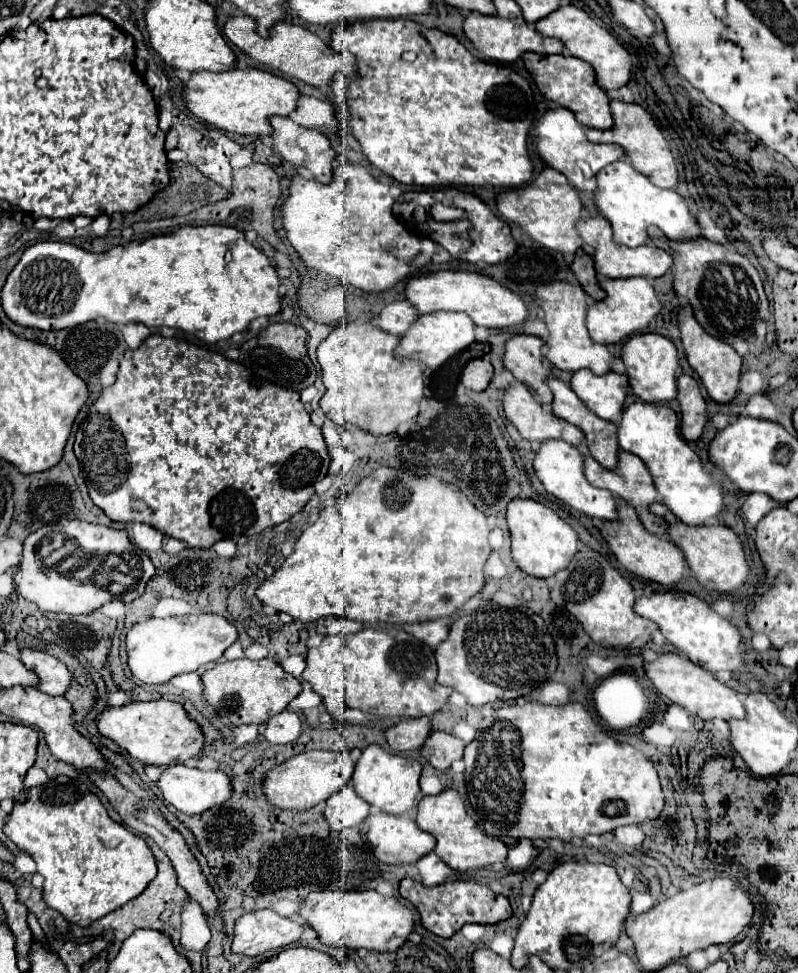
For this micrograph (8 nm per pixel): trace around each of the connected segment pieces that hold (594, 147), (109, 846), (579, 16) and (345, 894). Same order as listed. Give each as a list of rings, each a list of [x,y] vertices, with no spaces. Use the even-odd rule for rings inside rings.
[[[565,107],[549,109],[535,123],[535,131],[537,131],[537,151],[539,151],[541,159],[549,167],[553,167],[559,173],[563,173],[577,191],[593,193],[595,191],[595,175],[605,165],[609,165],[609,163],[613,163],[613,161],[623,157],[623,149],[619,149],[619,145],[613,145],[613,143],[591,143],[585,137],[585,127],[579,125],[577,119],[573,117],[573,113],[569,113],[569,109],[565,109]]]
[[[57,777],[45,785],[31,787],[25,803],[15,803],[3,827],[5,835],[37,863],[37,873],[43,877],[43,901],[47,907],[59,911],[69,923],[87,927],[107,913],[119,909],[137,897],[155,877],[155,857],[145,845],[145,839],[131,833],[121,823],[113,821],[99,801],[99,797],[79,779]]]
[[[573,5],[559,7],[553,13],[549,13],[549,17],[543,17],[541,21],[537,21],[535,29],[541,35],[557,37],[573,57],[579,57],[579,59],[587,61],[595,69],[597,85],[603,91],[619,89],[630,80],[633,65],[633,61],[631,61],[632,55],[620,41],[609,33],[607,29],[603,28],[598,21],[591,19],[583,9],[577,9]]]
[[[373,889],[367,891],[313,891],[307,893],[299,915],[317,931],[323,945],[339,949],[369,949],[369,951],[395,951],[413,931],[415,911],[395,897],[383,897]]]

